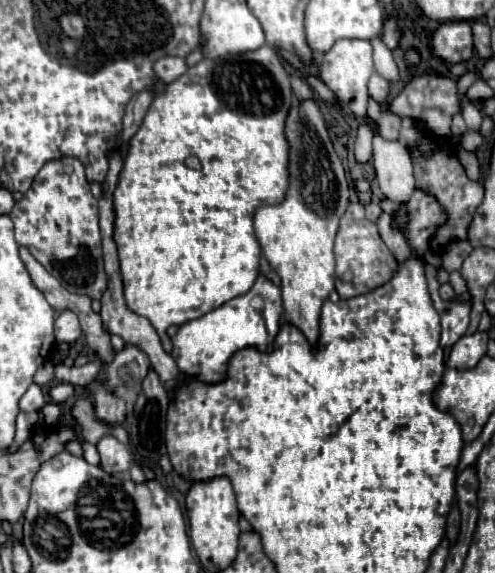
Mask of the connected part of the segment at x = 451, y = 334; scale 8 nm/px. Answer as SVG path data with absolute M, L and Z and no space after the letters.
M426 265L426 275L428 275L428 287L430 287L434 309L440 313L440 319L442 319L440 347L448 349L466 333L468 321L470 321L470 305L468 303L456 303L456 301L454 303L442 301L438 295L440 283L436 281L436 267Z

